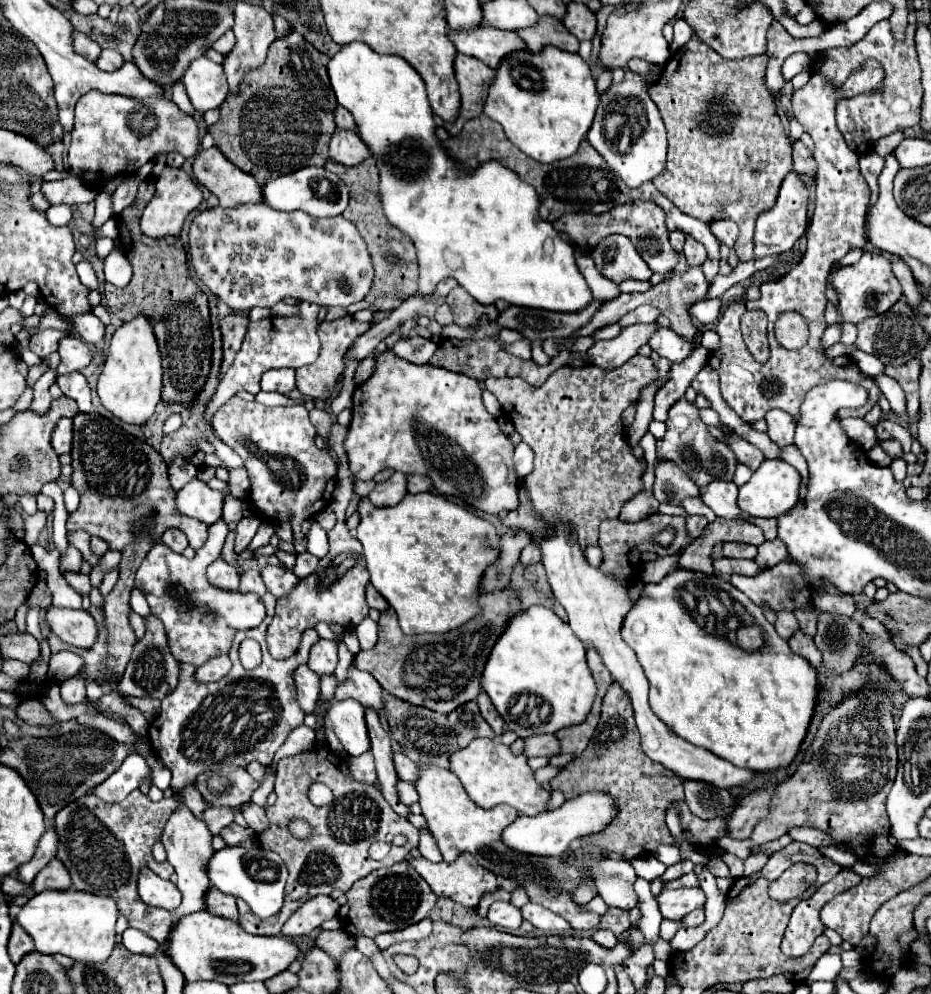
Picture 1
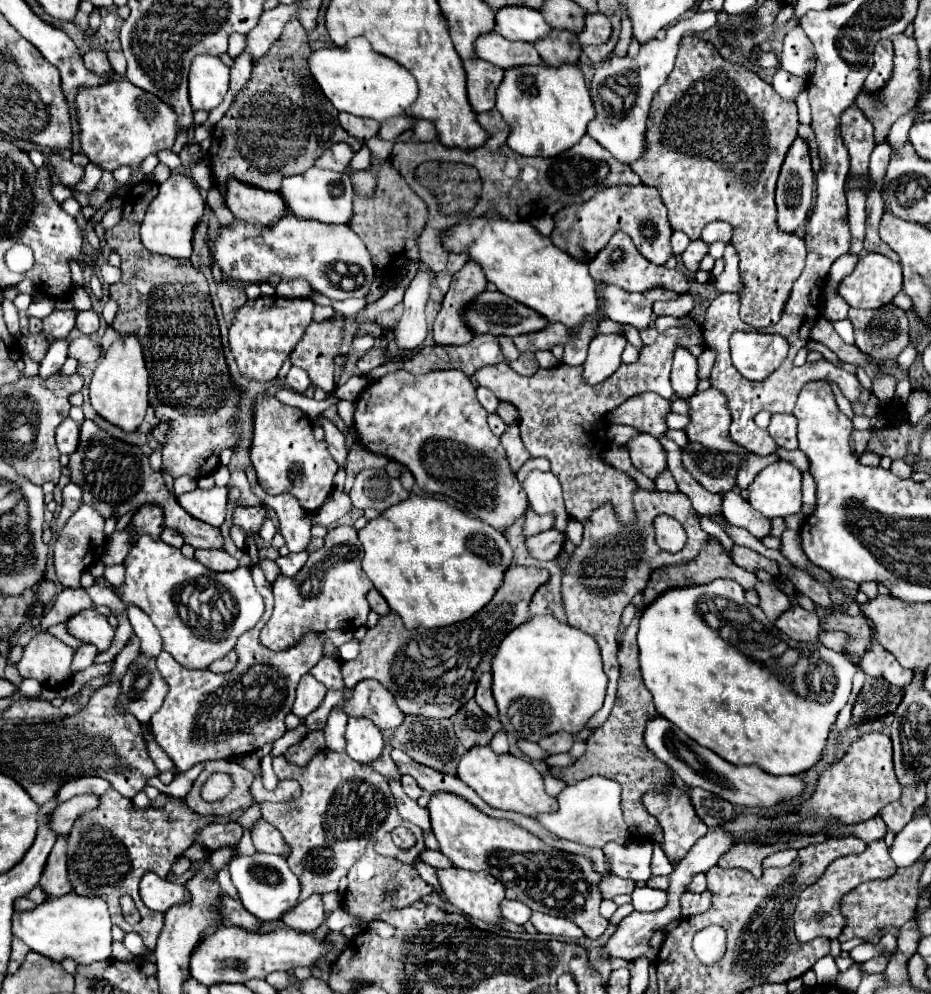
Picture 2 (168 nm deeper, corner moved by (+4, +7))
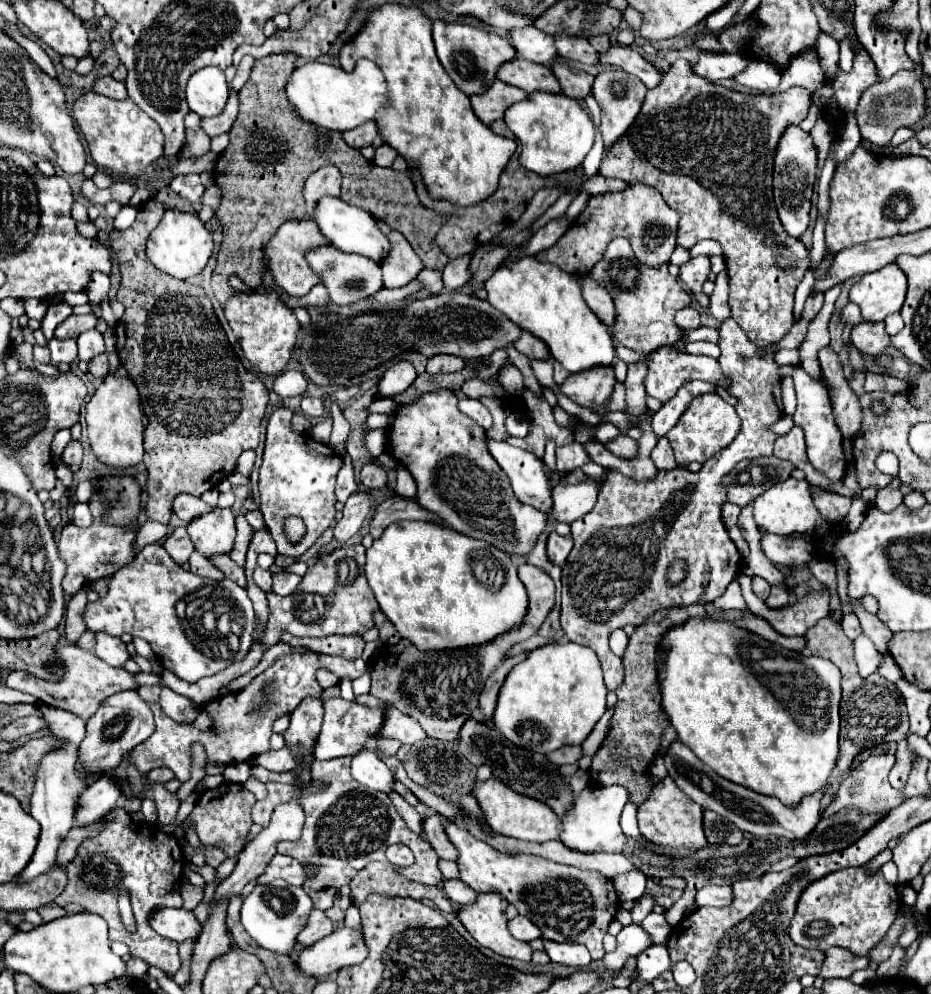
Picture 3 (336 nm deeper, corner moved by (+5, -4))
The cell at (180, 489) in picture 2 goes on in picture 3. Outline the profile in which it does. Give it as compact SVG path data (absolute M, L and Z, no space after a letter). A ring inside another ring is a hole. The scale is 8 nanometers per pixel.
M179 495L179 497L173 501L173 511L175 511L175 515L177 515L181 521L191 523L191 519L197 519L197 515L205 515L207 511L213 511L213 507L209 507L207 503L203 503L203 501L197 499L197 497Z

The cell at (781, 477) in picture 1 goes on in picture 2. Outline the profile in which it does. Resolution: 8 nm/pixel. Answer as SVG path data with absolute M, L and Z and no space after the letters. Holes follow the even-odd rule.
M786 460L768 464L758 472L756 480L746 488L748 502L754 510L768 518L786 518L800 512L802 492L800 492L802 474L796 466Z

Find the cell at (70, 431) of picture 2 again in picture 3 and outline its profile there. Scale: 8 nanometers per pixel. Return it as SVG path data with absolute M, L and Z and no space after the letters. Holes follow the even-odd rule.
M69 441L61 459L67 463L67 465L75 465L75 463L81 463L83 459L83 447L79 441Z

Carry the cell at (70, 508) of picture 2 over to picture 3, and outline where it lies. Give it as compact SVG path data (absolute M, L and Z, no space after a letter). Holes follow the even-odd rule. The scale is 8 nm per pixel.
M77 503L75 505L75 517L73 523L79 527L89 527L91 525L91 515L89 515L89 507L87 503Z

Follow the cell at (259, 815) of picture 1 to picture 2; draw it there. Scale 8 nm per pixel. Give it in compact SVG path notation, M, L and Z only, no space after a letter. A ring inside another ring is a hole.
M264 818L254 822L252 842L258 852L270 852L270 854L280 854L280 856L288 854L288 846L284 844L282 834L276 828L272 828L268 822L264 822Z

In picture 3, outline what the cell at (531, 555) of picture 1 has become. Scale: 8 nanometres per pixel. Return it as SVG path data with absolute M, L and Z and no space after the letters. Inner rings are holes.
M555 531L549 535L549 541L547 541L547 555L549 559L555 563L555 565L563 565L569 551L573 549L573 537L563 537L563 535L557 535Z

